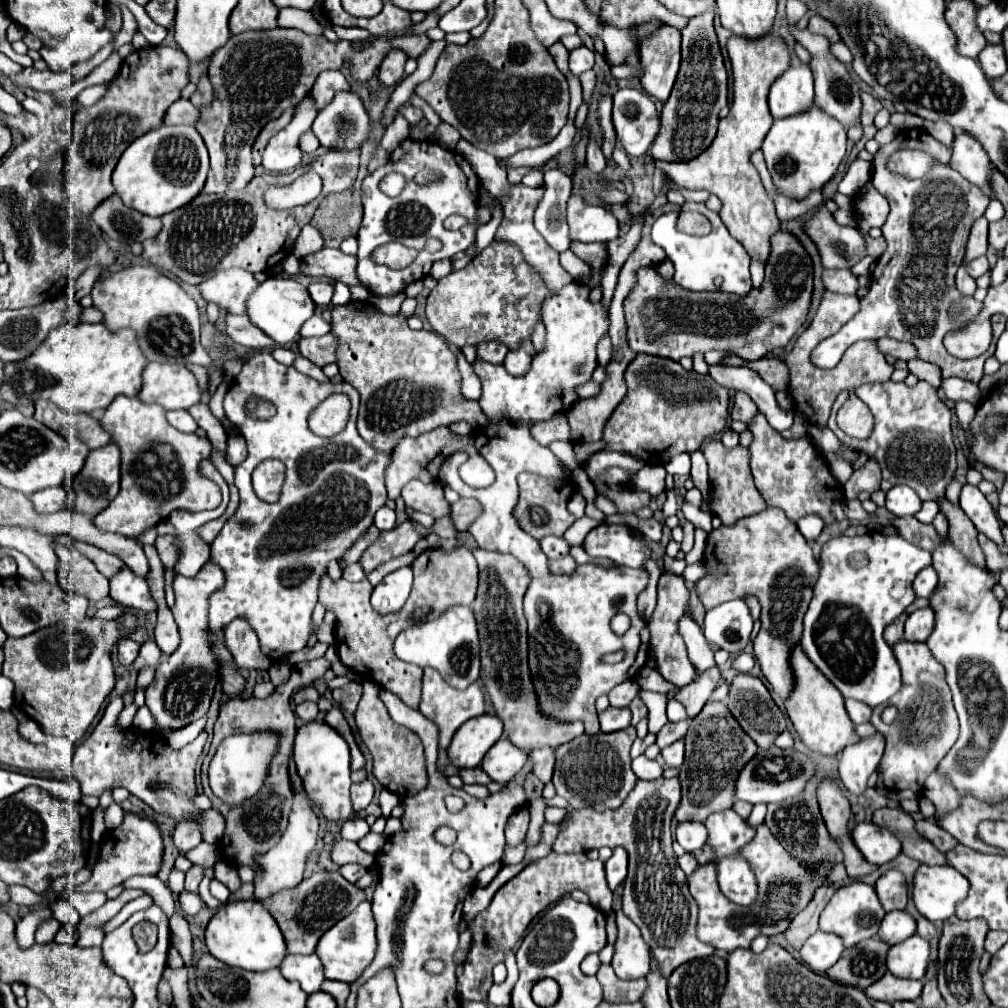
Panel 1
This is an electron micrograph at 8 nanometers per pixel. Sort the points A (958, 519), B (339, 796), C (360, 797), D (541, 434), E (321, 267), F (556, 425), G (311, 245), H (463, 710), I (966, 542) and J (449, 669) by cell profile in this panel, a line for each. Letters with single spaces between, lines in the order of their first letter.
A I
B
C
D F
E
G
H
J

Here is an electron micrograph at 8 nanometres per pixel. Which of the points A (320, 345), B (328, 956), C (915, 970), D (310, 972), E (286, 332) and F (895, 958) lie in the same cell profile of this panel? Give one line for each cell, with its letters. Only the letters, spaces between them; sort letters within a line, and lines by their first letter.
A
B
C F
D
E

